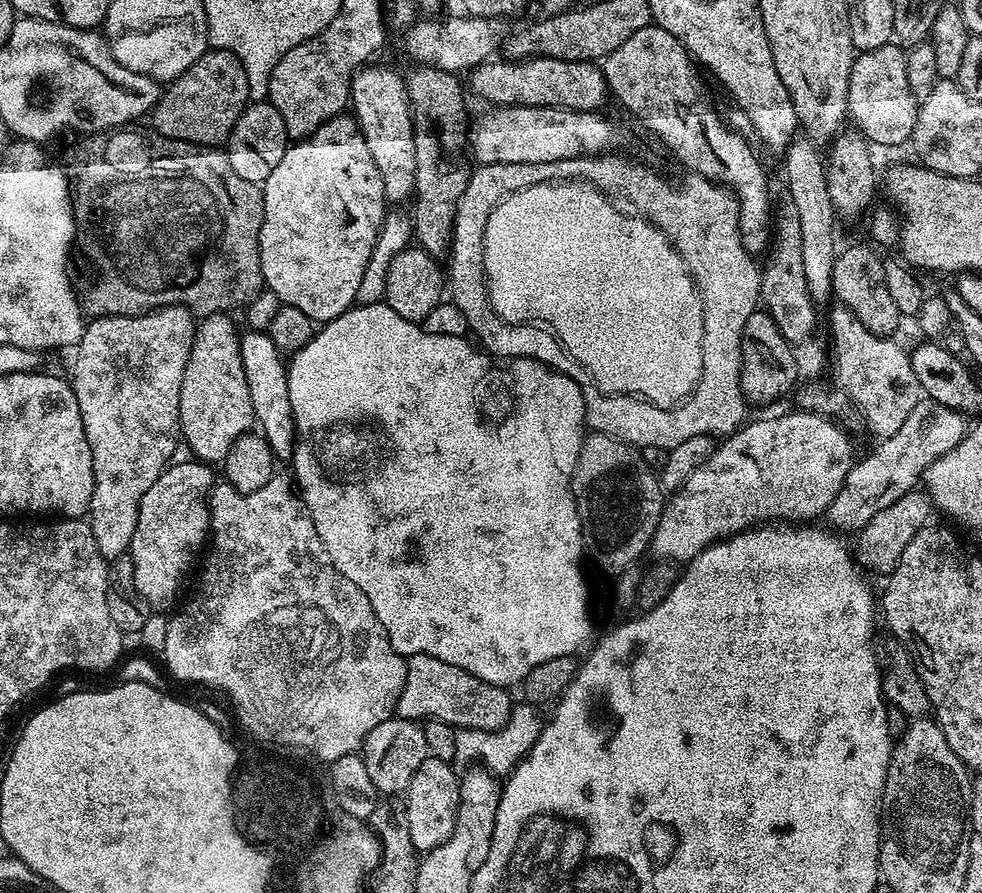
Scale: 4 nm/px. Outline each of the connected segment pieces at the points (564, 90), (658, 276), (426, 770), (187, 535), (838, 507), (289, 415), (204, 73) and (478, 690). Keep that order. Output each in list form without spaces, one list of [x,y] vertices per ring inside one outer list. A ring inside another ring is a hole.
[[[533,56],[509,62],[496,58],[471,73],[472,88],[492,106],[518,108],[569,108],[579,112],[600,110],[606,97],[604,70],[599,63],[586,60],[559,60]]]
[[[557,182],[531,185],[510,193],[500,201],[486,222],[484,239],[484,273],[488,279],[488,297],[497,314],[507,324],[527,324],[539,322],[556,333],[575,360],[592,375],[592,380],[601,392],[613,396],[635,396],[656,404],[659,408],[672,408],[691,396],[702,374],[702,338],[704,337],[704,303],[696,281],[688,273],[684,259],[676,253],[672,241],[647,219],[636,214],[627,216],[615,208],[613,201],[597,187],[588,182]]]
[[[428,756],[418,766],[414,778],[410,778],[410,786],[403,797],[406,822],[410,822],[411,841],[420,854],[427,854],[432,849],[446,842],[450,834],[454,834],[456,811],[460,805],[461,777],[451,763]]]
[[[195,458],[173,462],[142,496],[130,558],[134,562],[134,586],[138,586],[138,594],[142,594],[149,609],[167,610],[175,602],[188,567],[209,539],[208,495],[214,479],[208,468],[211,467],[207,463]]]
[[[921,398],[918,406],[910,410],[906,422],[895,434],[883,437],[880,444],[865,460],[857,459],[846,474],[846,482],[842,490],[830,502],[826,520],[833,524],[831,527],[837,533],[859,533],[861,528],[878,514],[878,510],[886,510],[890,502],[898,502],[907,492],[913,491],[921,483],[923,474],[938,458],[942,458],[966,433],[965,417],[959,412],[950,410],[938,402]]]
[[[264,330],[245,331],[240,337],[240,349],[242,370],[246,370],[246,386],[250,386],[250,402],[255,423],[269,443],[275,459],[280,462],[291,461],[296,450],[296,423],[290,406],[288,366],[285,357]]]
[[[225,48],[204,52],[194,66],[171,81],[159,93],[156,107],[150,113],[151,127],[171,140],[201,146],[224,146],[240,115],[249,103],[248,79],[242,62]]]
[[[414,654],[407,657],[406,686],[396,703],[395,715],[401,720],[441,720],[455,729],[472,728],[480,731],[501,729],[512,712],[514,700],[508,697],[508,688],[499,688],[496,684],[482,682],[442,658],[430,654]]]

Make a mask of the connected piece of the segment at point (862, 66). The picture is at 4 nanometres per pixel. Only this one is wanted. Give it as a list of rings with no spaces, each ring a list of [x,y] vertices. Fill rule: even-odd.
[[[889,42],[855,57],[849,76],[847,115],[869,145],[907,145],[912,138],[917,107],[918,101],[910,94],[910,82],[906,79],[906,52],[899,43]]]

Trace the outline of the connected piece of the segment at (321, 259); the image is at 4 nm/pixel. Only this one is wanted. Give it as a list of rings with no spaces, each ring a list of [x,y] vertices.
[[[355,115],[335,116],[333,120],[325,122],[311,136],[305,136],[302,140],[289,143],[286,154],[282,154],[282,162],[278,162],[278,166],[274,166],[274,174],[270,174],[270,178],[264,180],[262,191],[264,194],[264,217],[260,231],[260,261],[267,291],[273,292],[279,298],[281,305],[289,304],[302,310],[302,314],[306,314],[314,322],[327,322],[338,318],[356,304],[358,282],[362,282],[362,273],[366,271],[366,262],[370,262],[386,215],[386,201],[380,171],[370,154],[370,146],[366,146],[366,138],[360,133],[360,126],[356,123]]]

